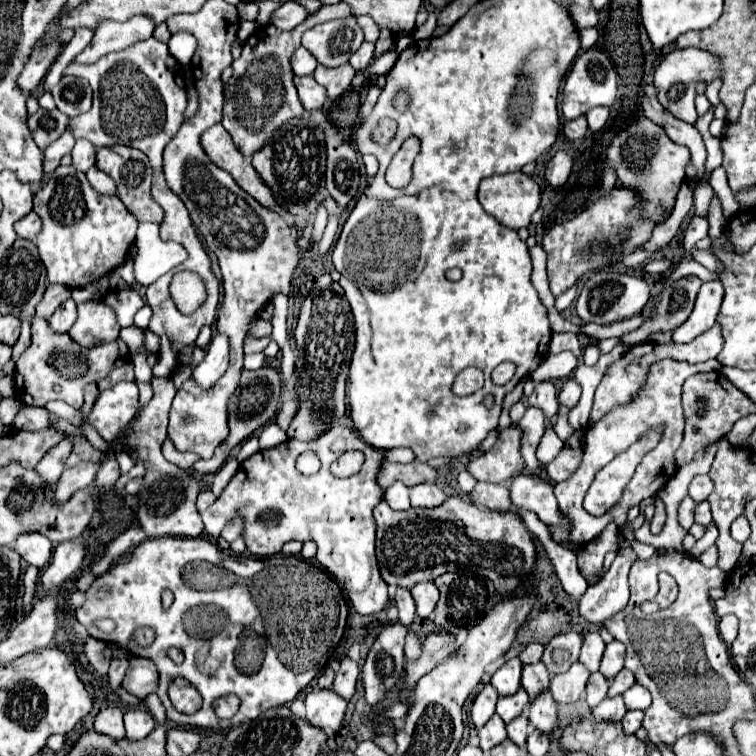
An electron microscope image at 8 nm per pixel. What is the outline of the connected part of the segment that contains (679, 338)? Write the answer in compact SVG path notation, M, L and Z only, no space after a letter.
M717 281L703 283L697 293L693 313L689 315L689 319L681 327L677 327L673 331L673 341L675 343L689 343L697 335L701 335L703 331L713 327L715 317L721 309L721 301L723 301L723 285Z

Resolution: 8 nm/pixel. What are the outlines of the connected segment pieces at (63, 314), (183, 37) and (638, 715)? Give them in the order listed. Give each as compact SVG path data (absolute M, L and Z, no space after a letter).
M67 299L49 319L49 327L57 333L67 333L73 323L77 319L77 303L73 303L73 299Z
M179 31L173 33L169 39L169 53L181 63L181 65L189 65L193 53L197 49L197 39L187 33L187 31Z
M627 711L627 715L623 717L623 729L625 733L633 735L639 727L641 727L641 721L643 721L643 713L641 711Z

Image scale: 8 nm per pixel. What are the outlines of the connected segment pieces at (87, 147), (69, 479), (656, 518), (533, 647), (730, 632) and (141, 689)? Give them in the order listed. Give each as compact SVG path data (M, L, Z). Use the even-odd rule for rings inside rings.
M77 139L71 157L73 157L73 167L85 173L95 165L95 147L87 139Z
M79 463L73 469L65 469L61 479L55 483L55 497L53 497L55 503L61 505L75 491L89 487L93 483L93 479L95 479L95 473L97 473L97 467L93 463Z
M655 499L655 515L651 519L651 533L659 533L665 525L665 505L661 499Z
M529 643L529 645L521 651L519 659L521 659L523 663L537 663L537 661L541 661L541 655L543 655L543 645L541 645L541 643Z
M735 615L721 617L721 621L719 621L719 633L721 633L723 641L727 645L731 645L735 641L735 637L737 637L737 617Z
M143 657L129 659L129 669L123 679L123 687L131 695L145 699L147 695L157 691L157 683L159 683L159 673L157 673L157 667L153 661L143 659Z

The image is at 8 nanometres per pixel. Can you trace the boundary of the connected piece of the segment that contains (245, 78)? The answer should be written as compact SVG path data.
M347 3L323 5L317 13L309 15L305 23L295 27L293 31L279 31L275 25L263 25L253 33L241 51L241 57L231 63L233 75L225 83L225 105L223 105L223 127L229 131L235 147L245 155L253 157L275 131L285 125L289 119L301 117L305 113L297 89L293 85L293 71L289 65L289 55L301 47L303 31L315 27L317 23L325 23L331 19L345 19L351 15Z

